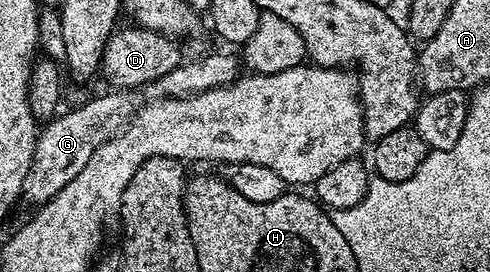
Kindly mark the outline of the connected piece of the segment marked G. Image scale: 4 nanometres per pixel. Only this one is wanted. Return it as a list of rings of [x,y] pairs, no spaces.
[[[107,91],[104,97],[95,97],[77,109],[71,109],[68,113],[63,111],[50,118],[35,138],[33,163],[23,184],[22,200],[33,207],[52,201],[57,191],[61,191],[61,187],[65,187],[65,183],[69,183],[69,179],[73,179],[77,171],[93,159],[93,151],[115,136],[135,116],[137,104],[131,97],[134,96],[127,91]]]

